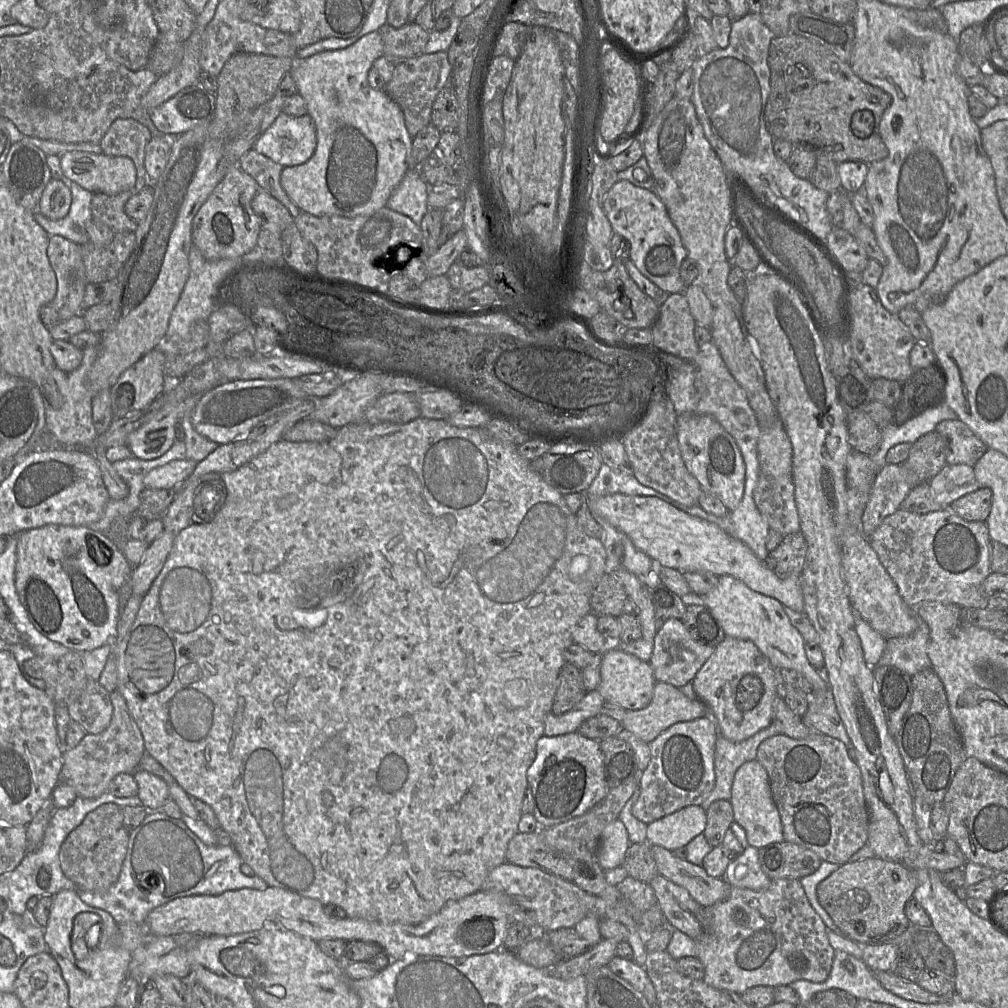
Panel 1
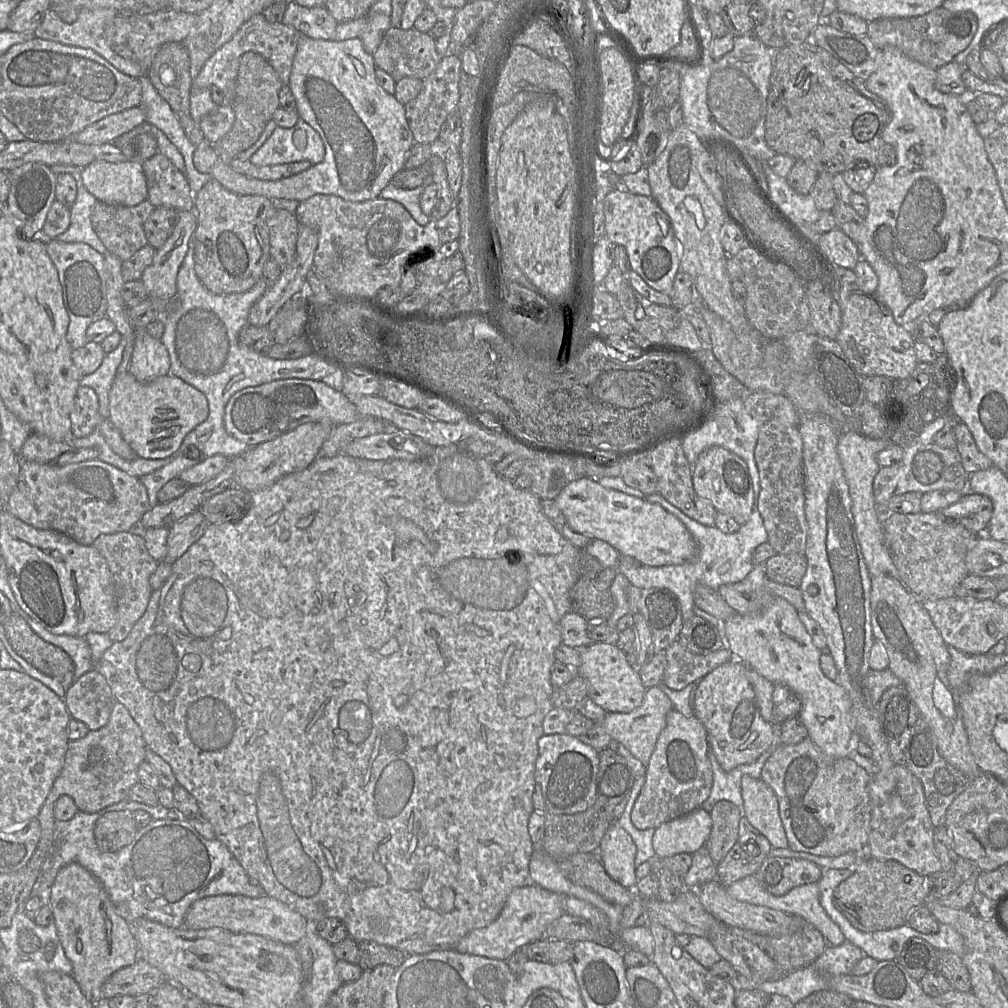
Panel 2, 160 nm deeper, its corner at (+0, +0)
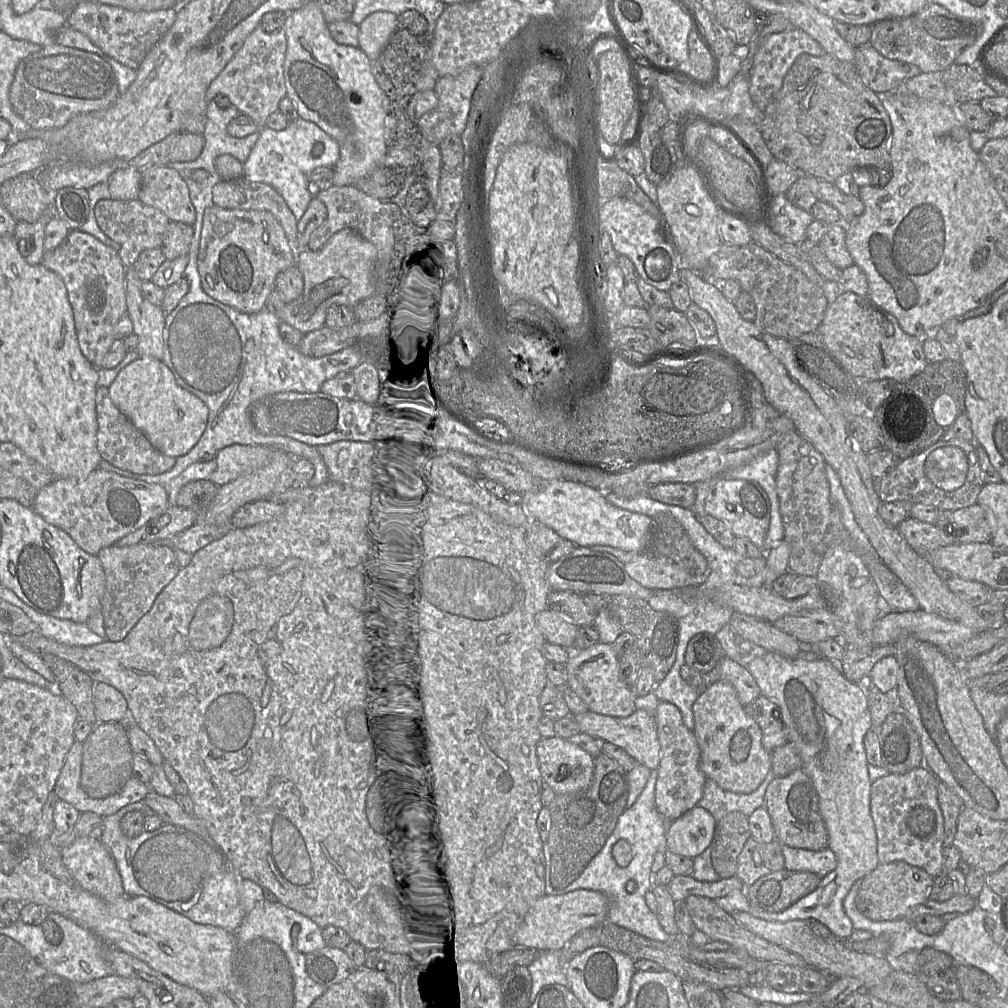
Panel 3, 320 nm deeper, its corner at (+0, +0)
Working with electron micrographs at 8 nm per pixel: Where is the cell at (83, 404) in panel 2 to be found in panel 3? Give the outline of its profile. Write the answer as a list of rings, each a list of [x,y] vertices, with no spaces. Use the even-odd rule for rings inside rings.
[[[97,387],[95,402],[98,422],[97,449],[104,460],[122,470],[146,475],[162,474],[174,466],[176,458],[158,451],[149,439],[115,406],[109,395],[109,387]]]

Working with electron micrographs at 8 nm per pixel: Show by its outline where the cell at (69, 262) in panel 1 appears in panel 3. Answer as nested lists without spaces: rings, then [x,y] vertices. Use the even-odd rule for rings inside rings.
[[[72,230],[60,246],[45,252],[41,264],[63,280],[81,352],[97,369],[116,340],[114,328],[127,314],[126,273],[119,252],[91,234]]]

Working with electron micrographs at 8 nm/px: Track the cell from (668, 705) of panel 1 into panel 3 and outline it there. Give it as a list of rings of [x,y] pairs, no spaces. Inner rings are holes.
[[[642,709],[635,710],[627,717],[601,715],[592,711],[576,714],[580,732],[613,743],[625,750],[636,762],[650,770],[657,769],[660,762],[660,744],[657,735],[655,714]]]

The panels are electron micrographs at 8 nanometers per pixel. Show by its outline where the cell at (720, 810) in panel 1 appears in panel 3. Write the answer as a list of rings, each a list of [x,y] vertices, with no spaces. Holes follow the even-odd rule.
[[[730,812],[716,822],[711,863],[720,878],[736,875],[737,857],[749,838],[748,817],[741,812]]]

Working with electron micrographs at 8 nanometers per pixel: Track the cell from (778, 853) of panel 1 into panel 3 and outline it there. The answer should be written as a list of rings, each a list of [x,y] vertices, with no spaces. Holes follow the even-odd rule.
[[[783,868],[760,877],[753,884],[745,887],[745,892],[753,908],[777,913],[813,892],[821,878],[812,872]]]

